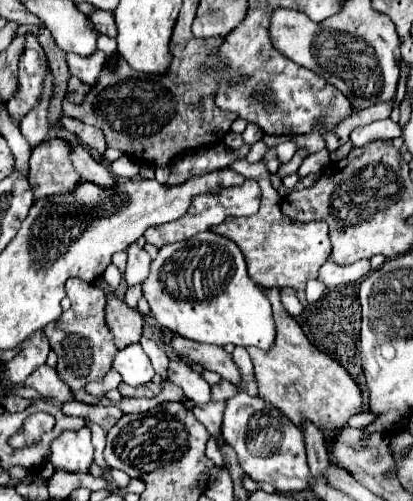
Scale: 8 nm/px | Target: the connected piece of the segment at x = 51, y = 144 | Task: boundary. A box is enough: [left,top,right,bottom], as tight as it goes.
[29,137,81,201]

